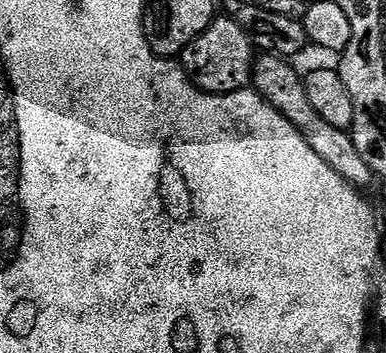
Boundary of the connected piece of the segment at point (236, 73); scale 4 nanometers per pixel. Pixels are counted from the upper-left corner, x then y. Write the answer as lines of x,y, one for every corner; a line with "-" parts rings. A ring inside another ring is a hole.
216,17
197,37
188,45
181,56
181,66
191,77
191,82
207,95
228,95
238,91
246,91
252,86
251,73
255,70
257,49
251,44
251,39
237,25
237,21
230,17

